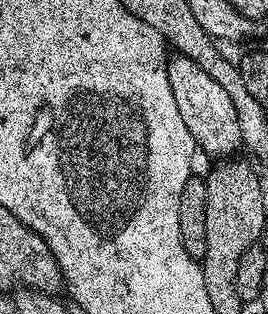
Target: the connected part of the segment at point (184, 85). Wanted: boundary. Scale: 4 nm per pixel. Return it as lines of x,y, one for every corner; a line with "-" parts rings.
175,53
167,60
169,85
173,89
173,97
177,97
177,110
181,112
181,121
189,128
196,148
207,155
212,155
212,160
219,161
224,157
236,154
235,150
243,147
241,137
241,124
237,121
237,109
233,109
233,100
197,61

